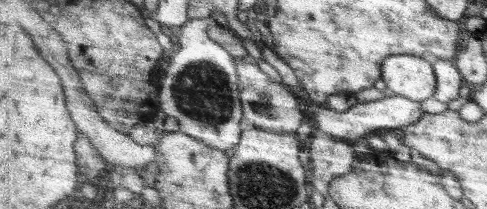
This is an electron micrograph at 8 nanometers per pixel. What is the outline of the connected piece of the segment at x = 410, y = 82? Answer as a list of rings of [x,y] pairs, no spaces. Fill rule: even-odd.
[[[394,55],[384,61],[383,80],[396,94],[418,102],[436,97],[439,80],[435,64],[421,56]]]

